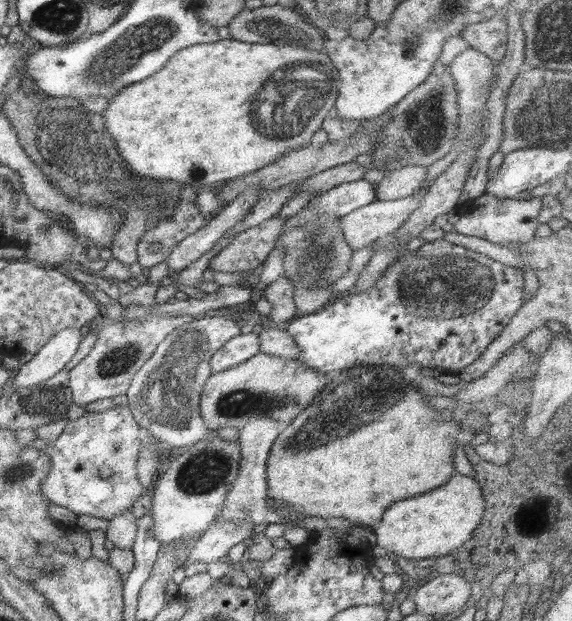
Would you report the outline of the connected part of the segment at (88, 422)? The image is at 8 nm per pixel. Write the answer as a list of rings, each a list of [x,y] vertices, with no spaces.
[[[117,405],[103,412],[90,412],[86,416],[70,420],[61,435],[53,443],[42,439],[30,440],[33,448],[42,450],[51,461],[47,476],[43,478],[41,493],[50,504],[63,506],[75,514],[86,514],[97,518],[111,519],[123,514],[135,504],[135,500],[148,494],[151,487],[145,488],[137,479],[137,459],[142,448],[140,436],[142,428],[137,424],[135,415],[127,405]]]

